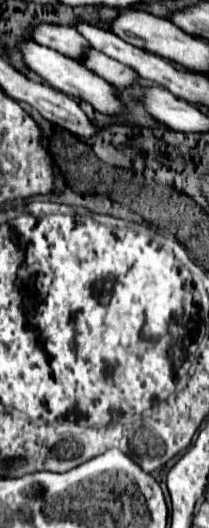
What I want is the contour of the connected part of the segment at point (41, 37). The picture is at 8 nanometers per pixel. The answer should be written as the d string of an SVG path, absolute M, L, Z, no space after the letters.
M34 24L34 26L30 26L30 34L32 34L34 42L38 42L42 46L48 46L56 52L62 52L64 56L70 56L70 58L78 56L78 48L88 48L90 46L70 26Z

